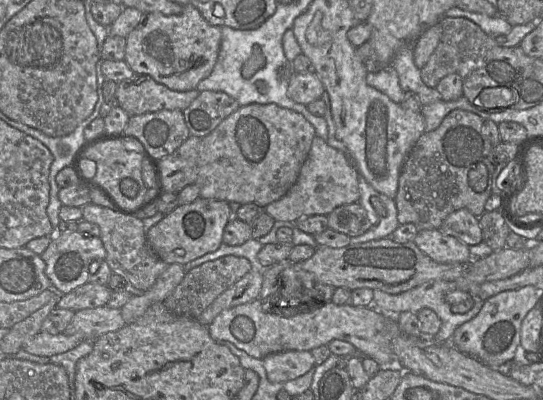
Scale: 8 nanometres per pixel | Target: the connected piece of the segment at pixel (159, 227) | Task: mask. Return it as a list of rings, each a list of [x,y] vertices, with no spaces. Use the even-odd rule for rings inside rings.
[[[199,197],[195,201],[178,205],[147,231],[147,240],[155,253],[167,264],[181,264],[216,251],[223,243],[223,232],[233,218],[230,204],[223,200]]]

